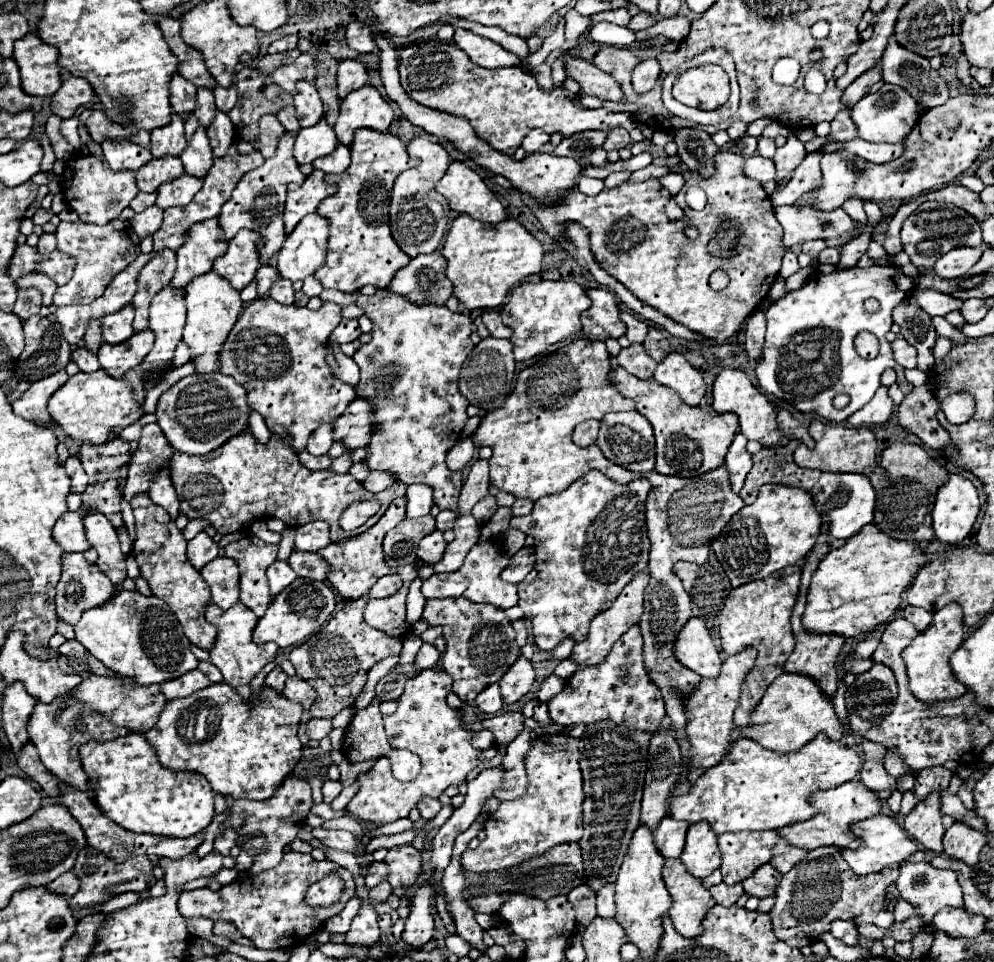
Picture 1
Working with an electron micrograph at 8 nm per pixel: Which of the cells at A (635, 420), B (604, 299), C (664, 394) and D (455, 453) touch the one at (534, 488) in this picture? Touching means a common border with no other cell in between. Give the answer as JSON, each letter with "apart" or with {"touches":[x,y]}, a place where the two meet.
{"A":{"touches":[614,463]},"B":{"touches":[592,339]},"C":{"touches":[619,391]},"D":{"touches":[473,443]}}

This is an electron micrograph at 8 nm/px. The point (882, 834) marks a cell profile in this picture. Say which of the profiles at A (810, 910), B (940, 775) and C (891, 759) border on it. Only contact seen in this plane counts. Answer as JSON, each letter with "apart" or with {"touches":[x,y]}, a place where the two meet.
{"A":{"touches":[863,874]},"B":"apart","C":"apart"}

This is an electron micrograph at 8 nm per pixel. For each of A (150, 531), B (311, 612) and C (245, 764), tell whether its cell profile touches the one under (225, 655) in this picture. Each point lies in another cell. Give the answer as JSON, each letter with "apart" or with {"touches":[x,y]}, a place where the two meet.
{"A":{"touches":[203,611]},"B":{"touches":[262,642]},"C":{"touches":[235,690]}}

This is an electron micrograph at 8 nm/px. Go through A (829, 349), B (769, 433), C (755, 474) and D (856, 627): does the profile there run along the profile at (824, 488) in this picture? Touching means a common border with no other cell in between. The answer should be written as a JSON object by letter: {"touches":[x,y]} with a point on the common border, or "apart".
{"A":"apart","B":"apart","C":{"touches":[816,482]},"D":{"touches":[860,529]}}

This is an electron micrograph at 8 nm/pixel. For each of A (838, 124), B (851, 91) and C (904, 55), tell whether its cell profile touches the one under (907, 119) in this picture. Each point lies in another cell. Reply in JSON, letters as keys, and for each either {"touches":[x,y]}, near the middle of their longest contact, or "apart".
{"A":{"touches":[853,122]},"B":{"touches":[858,100]},"C":{"touches":[905,90]}}

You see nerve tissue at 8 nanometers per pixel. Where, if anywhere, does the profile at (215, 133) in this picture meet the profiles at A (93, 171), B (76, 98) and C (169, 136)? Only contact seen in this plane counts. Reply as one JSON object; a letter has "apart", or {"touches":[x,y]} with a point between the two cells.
{"A":"apart","B":"apart","C":"apart"}

